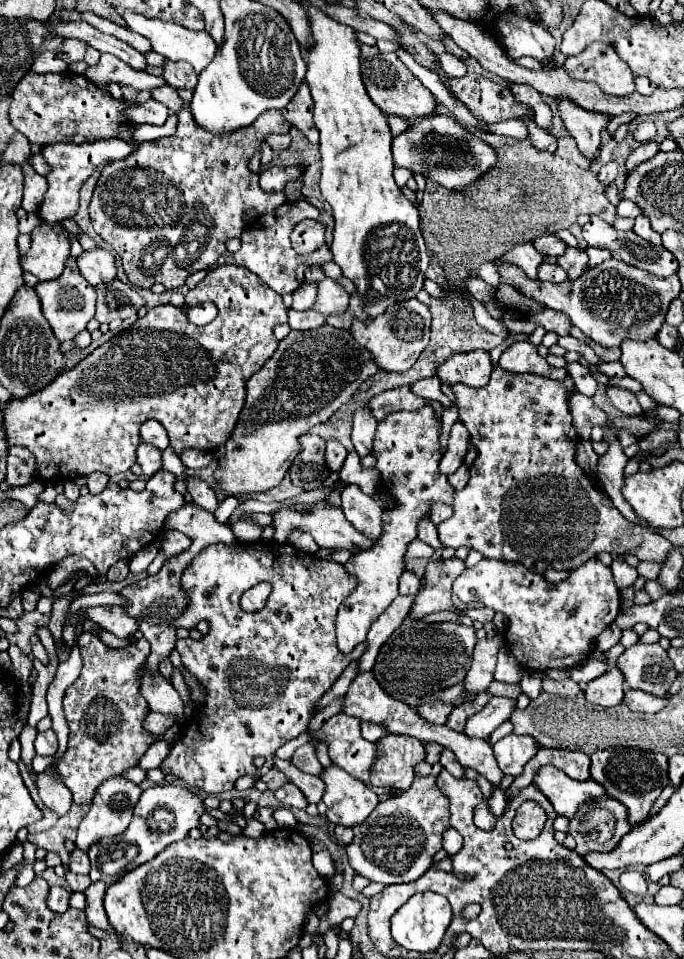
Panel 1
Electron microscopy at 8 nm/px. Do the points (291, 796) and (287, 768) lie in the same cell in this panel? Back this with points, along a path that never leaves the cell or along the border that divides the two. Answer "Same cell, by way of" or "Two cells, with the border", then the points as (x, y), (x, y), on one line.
Two cells, with the border (290, 782), (294, 783), (296, 787), (299, 787), (300, 791), (305, 795), (308, 803)

